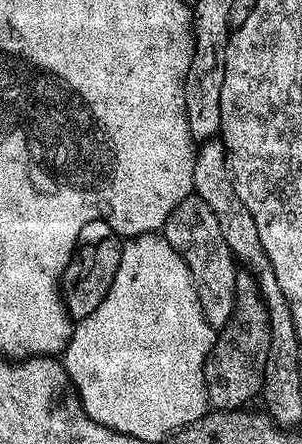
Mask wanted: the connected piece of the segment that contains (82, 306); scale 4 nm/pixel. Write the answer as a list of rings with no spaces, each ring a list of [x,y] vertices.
[[[91,220],[91,224],[83,224],[77,237],[77,246],[73,249],[59,287],[61,300],[65,303],[65,311],[70,319],[86,318],[88,314],[95,312],[95,308],[99,308],[99,304],[103,304],[103,296],[107,296],[115,280],[115,272],[119,272],[122,245],[120,233],[111,224],[103,220]]]

